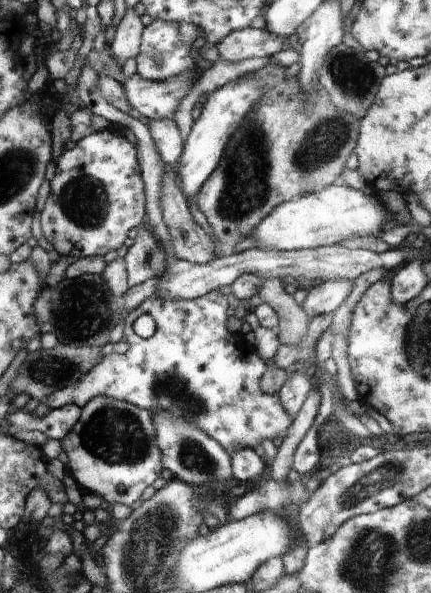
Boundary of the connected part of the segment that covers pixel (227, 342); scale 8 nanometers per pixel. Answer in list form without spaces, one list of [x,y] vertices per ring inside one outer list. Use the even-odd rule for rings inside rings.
[[[218,290],[186,301],[162,301],[151,296],[124,316],[122,341],[129,343],[128,351],[122,355],[113,353],[102,358],[88,373],[82,375],[81,381],[54,391],[45,399],[46,405],[50,410],[70,404],[82,408],[98,396],[126,401],[148,410],[152,416],[154,413],[170,413],[174,421],[194,421],[194,425],[198,425],[202,433],[212,437],[228,455],[241,447],[254,449],[265,439],[273,441],[276,437],[282,437],[284,441],[293,423],[293,416],[282,407],[276,393],[266,393],[262,389],[261,377],[267,371],[267,367],[253,345],[245,343],[238,334],[227,331],[228,308],[226,295]],[[141,314],[152,316],[156,322],[156,333],[149,339],[141,339],[133,331],[134,321]]]

